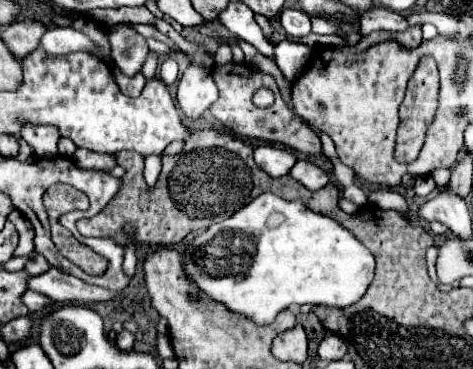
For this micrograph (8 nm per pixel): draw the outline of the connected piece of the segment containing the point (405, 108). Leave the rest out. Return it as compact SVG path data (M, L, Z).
M423 57L417 71L409 79L405 99L401 103L399 115L399 131L397 131L397 145L411 145L413 159L419 155L423 147L427 125L437 109L437 95L439 95L439 75L437 65L431 57Z

